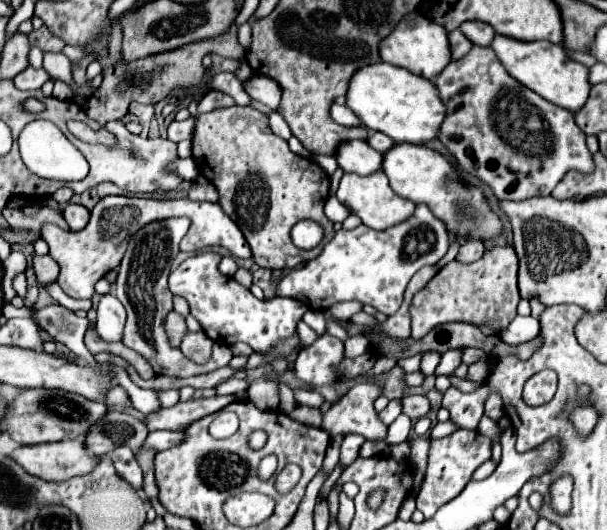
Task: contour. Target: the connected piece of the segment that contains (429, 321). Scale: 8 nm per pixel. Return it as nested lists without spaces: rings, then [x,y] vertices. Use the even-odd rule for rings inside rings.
[[[493,247],[485,255],[469,265],[451,261],[437,271],[437,275],[413,297],[411,303],[411,327],[413,339],[425,337],[433,327],[453,321],[465,321],[477,327],[491,327],[495,335],[501,335],[515,319],[521,300],[517,289],[517,255],[513,247]]]

